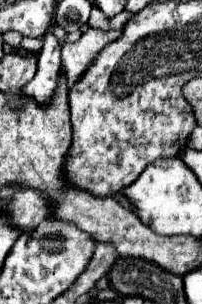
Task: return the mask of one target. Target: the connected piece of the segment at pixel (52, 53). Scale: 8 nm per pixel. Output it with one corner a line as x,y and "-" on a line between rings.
48,32
44,48
38,54
38,70
32,82
24,86
24,92
40,104
50,104
60,74
60,44
52,32

